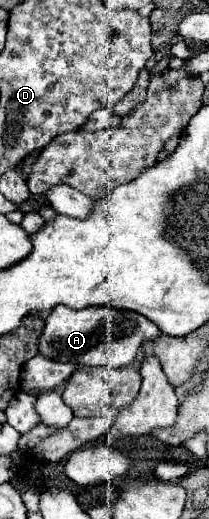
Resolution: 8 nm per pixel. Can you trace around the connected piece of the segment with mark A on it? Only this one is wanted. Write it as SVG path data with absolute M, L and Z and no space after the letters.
M55 306L45 320L43 334L39 336L39 352L47 358L77 362L81 366L123 368L135 360L143 342L155 340L157 336L161 336L161 330L145 316L131 310L117 310L111 306L71 310L67 306Z

